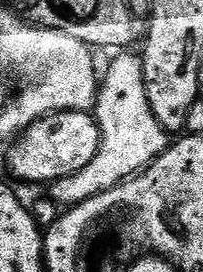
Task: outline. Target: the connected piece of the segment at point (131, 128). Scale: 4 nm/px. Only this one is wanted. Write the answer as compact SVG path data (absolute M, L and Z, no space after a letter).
M133 53L114 54L99 83L95 104L95 118L101 130L99 153L91 165L48 188L48 198L62 208L77 207L83 201L141 174L170 146L170 132L159 125L145 92L145 64L142 56L129 54Z

